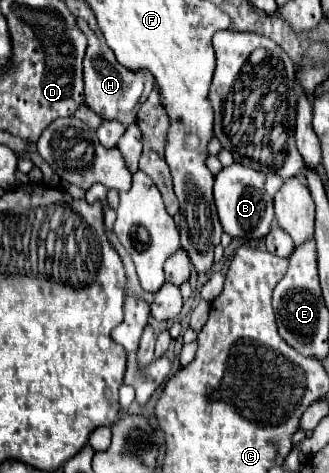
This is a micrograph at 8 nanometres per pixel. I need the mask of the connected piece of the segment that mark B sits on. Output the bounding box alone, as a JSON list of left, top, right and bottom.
[214,163,274,239]

